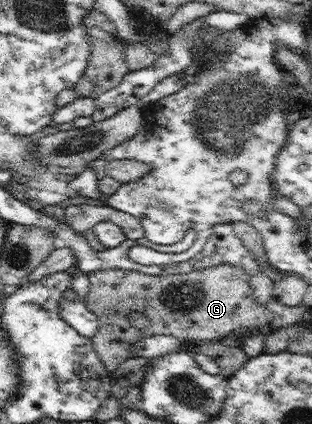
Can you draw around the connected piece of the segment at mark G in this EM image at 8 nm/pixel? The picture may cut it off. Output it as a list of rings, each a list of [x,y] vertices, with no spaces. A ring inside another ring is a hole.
[[[221,264],[216,265],[210,268],[203,268],[202,270],[192,270],[190,273],[180,273],[180,274],[169,274],[166,276],[153,276],[153,275],[144,275],[138,271],[127,271],[122,269],[117,269],[112,267],[111,269],[106,270],[97,270],[90,271],[86,274],[89,279],[89,291],[88,294],[83,299],[86,303],[86,306],[97,316],[97,321],[99,322],[99,330],[94,334],[93,338],[93,348],[98,357],[100,358],[102,364],[104,364],[104,368],[108,370],[108,372],[113,373],[124,360],[128,360],[128,358],[134,358],[134,343],[139,340],[144,340],[144,338],[150,338],[152,336],[172,336],[174,338],[178,338],[182,341],[188,340],[190,342],[196,342],[198,344],[208,343],[212,341],[222,341],[223,338],[226,338],[232,334],[232,332],[236,330],[242,330],[246,328],[246,330],[250,330],[252,332],[261,332],[264,336],[266,336],[270,331],[277,330],[282,326],[282,324],[286,324],[286,318],[276,318],[276,314],[274,314],[274,310],[268,310],[268,306],[266,303],[258,304],[255,301],[254,289],[251,287],[250,281],[252,275],[249,272],[246,272],[242,267],[231,265],[231,264]],[[132,312],[143,312],[145,316],[147,316],[148,321],[150,321],[150,325],[146,330],[137,330],[134,332],[134,326],[130,325],[130,314]]]

